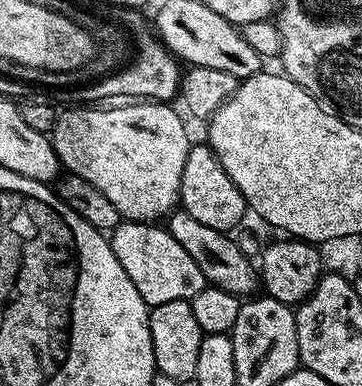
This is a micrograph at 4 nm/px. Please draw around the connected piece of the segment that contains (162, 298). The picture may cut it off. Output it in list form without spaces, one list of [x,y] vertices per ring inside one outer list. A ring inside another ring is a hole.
[[[126,221],[115,226],[108,234],[109,245],[115,251],[115,259],[123,263],[123,271],[131,278],[131,283],[143,295],[146,305],[152,307],[159,303],[172,301],[192,301],[199,291],[203,291],[207,284],[199,263],[183,251],[179,239],[169,234],[168,228],[157,223],[144,221]]]

